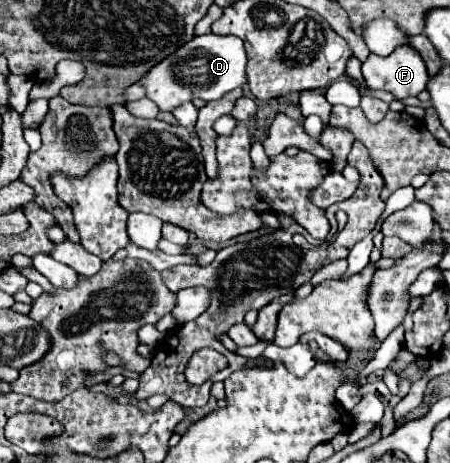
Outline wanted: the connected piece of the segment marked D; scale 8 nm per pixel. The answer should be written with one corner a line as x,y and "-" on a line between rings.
217,34
195,36
185,46
169,54
169,58
153,66
139,80
139,84
145,88
147,98
153,100
163,112
171,112
179,108
183,102
191,102
193,98
201,98
205,102
221,100
231,90
247,84
245,46
237,36
217,36

